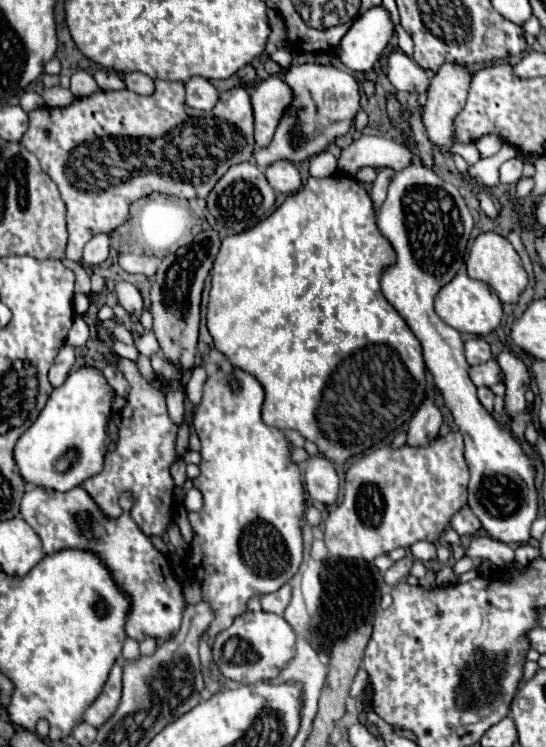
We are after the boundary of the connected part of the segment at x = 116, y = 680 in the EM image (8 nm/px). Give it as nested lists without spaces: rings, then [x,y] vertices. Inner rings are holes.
[[[117,662],[113,666],[113,670],[109,672],[109,680],[105,682],[103,692],[83,714],[83,720],[87,724],[93,724],[95,728],[99,728],[101,724],[105,724],[105,720],[109,720],[109,716],[113,716],[113,712],[121,700],[121,672],[123,672],[121,664]]]

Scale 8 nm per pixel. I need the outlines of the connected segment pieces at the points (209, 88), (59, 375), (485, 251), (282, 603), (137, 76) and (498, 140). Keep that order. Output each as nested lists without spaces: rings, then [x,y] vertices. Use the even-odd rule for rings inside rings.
[[[195,76],[191,78],[187,84],[187,106],[191,108],[197,108],[197,110],[211,110],[217,100],[219,100],[219,92],[215,90],[215,86],[207,80],[207,78],[201,78],[201,76]]]
[[[65,344],[65,346],[59,350],[59,354],[57,354],[57,358],[55,358],[55,362],[53,362],[51,370],[49,370],[49,382],[51,382],[53,388],[57,388],[57,386],[61,386],[61,384],[65,382],[65,378],[69,376],[73,364],[75,364],[73,348]]]
[[[485,232],[475,238],[469,258],[467,258],[467,274],[469,274],[469,278],[489,284],[497,292],[497,296],[503,304],[517,304],[521,292],[527,288],[527,282],[529,282],[523,262],[519,258],[519,254],[515,252],[515,248],[511,246],[511,242],[495,232]]]
[[[285,584],[281,586],[277,592],[273,594],[265,594],[261,596],[261,606],[265,612],[273,612],[273,614],[283,614],[287,604],[291,602],[291,586]]]
[[[127,72],[127,74],[123,74],[123,80],[125,80],[127,90],[133,90],[133,92],[137,92],[141,96],[149,96],[155,90],[153,78],[149,78],[143,72]]]
[[[487,134],[487,136],[483,136],[483,138],[477,140],[477,148],[479,148],[479,152],[481,152],[483,158],[497,154],[499,148],[501,148],[501,144],[503,144],[503,138],[497,136],[497,134]]]

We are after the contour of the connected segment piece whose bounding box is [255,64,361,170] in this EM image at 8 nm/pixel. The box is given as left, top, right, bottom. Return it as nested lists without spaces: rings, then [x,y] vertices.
[[[323,64],[291,66],[289,72],[285,72],[285,84],[291,88],[293,100],[285,110],[283,118],[279,120],[273,142],[267,148],[255,152],[255,160],[261,170],[279,160],[299,164],[307,158],[321,154],[323,150],[327,150],[331,142],[349,132],[353,118],[361,108],[361,94],[357,80],[349,72],[339,70],[335,66]]]

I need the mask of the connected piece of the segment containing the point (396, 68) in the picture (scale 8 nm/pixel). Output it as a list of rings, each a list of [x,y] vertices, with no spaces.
[[[393,52],[389,54],[389,68],[387,68],[387,76],[391,80],[391,84],[397,90],[405,90],[405,92],[415,92],[415,94],[423,94],[429,88],[429,78],[425,74],[425,70],[421,66],[417,66],[411,58],[407,58],[403,52]]]

